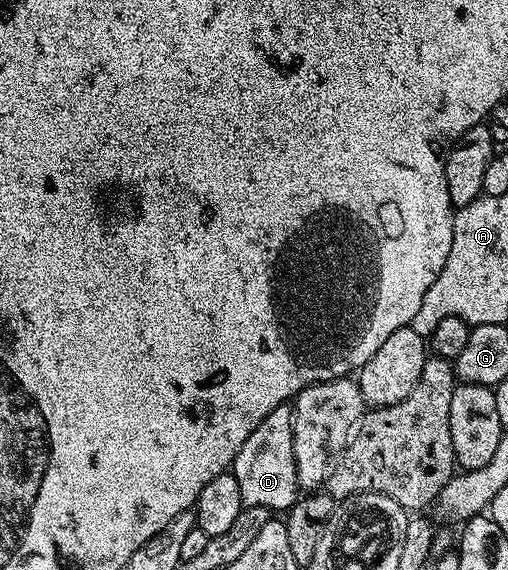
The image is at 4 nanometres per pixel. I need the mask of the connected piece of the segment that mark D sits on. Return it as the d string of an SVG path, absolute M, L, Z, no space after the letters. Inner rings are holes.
M286 403L275 407L251 435L247 443L239 447L231 472L239 483L242 506L267 507L271 511L287 511L297 501L299 486L295 467L295 443L293 442L293 407Z

